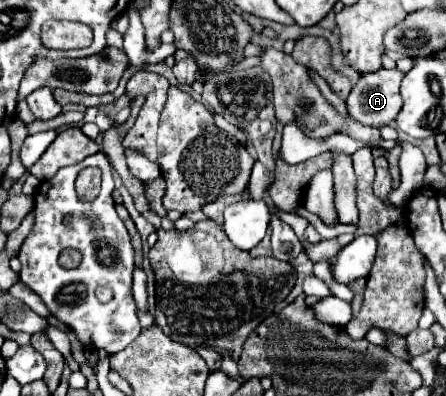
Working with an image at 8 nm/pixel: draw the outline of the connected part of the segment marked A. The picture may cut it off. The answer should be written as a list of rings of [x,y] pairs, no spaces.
[[[380,69],[362,75],[346,103],[350,115],[370,127],[382,127],[392,121],[402,107],[402,77],[404,73],[398,69]]]

